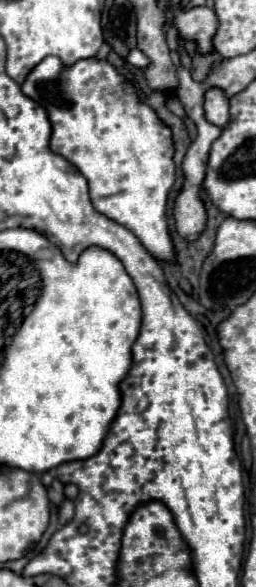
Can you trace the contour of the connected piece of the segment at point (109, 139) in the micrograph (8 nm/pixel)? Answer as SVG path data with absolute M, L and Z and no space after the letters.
M47 56L31 70L21 90L25 96L29 96L47 110L53 124L51 150L75 164L77 170L87 178L95 210L131 230L157 260L173 264L175 248L169 236L165 216L167 194L175 182L171 130L157 118L157 114L147 104L139 102L135 90L109 62L97 62L95 58L79 60L77 64L65 68L57 56Z

